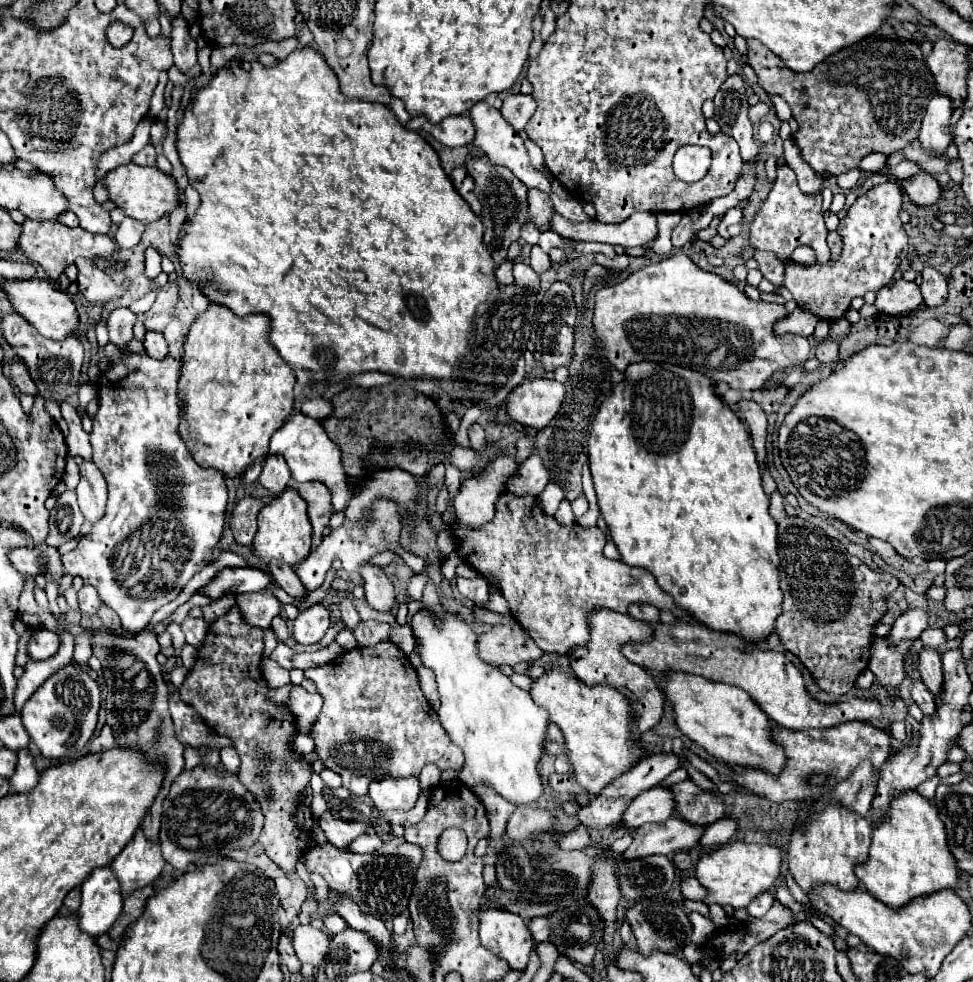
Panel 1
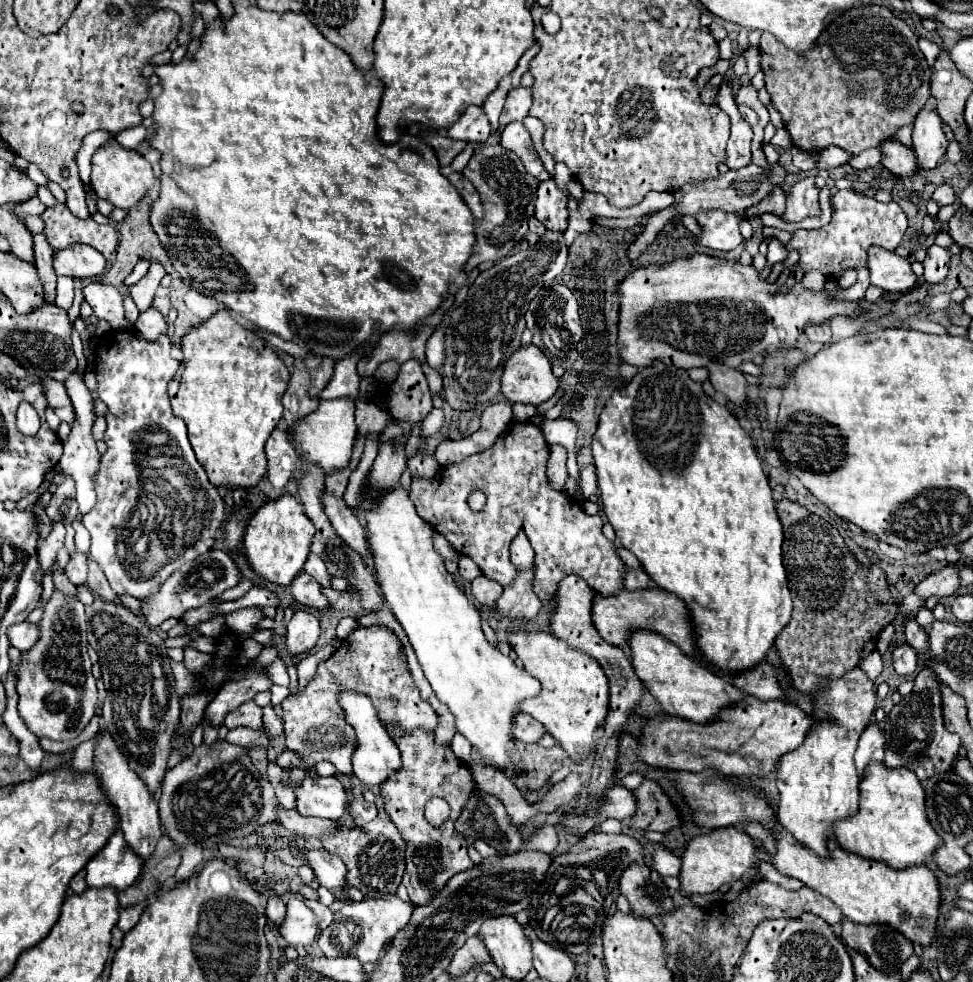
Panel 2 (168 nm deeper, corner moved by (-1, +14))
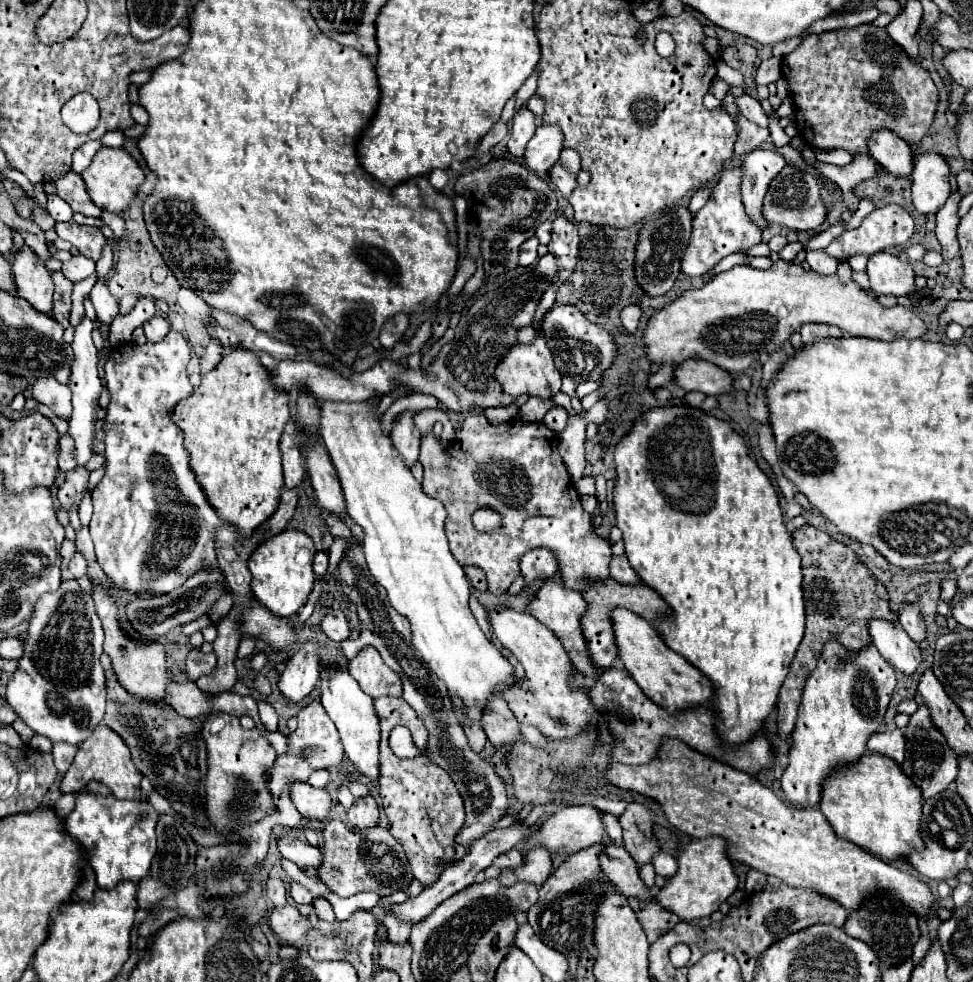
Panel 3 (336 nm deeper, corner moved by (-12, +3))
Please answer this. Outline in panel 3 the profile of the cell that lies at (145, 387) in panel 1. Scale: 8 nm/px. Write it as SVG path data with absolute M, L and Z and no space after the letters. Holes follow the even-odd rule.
M170 329L158 343L146 341L144 345L124 343L114 347L104 363L104 379L110 391L110 405L106 407L108 411L102 427L106 445L106 475L92 493L94 515L90 521L90 533L96 561L102 571L118 587L134 595L170 593L186 581L188 573L194 573L192 565L196 571L216 565L212 537L224 521L210 507L202 487L196 483L196 477L188 465L188 451L182 445L184 435L168 415L170 407L194 391L186 375L188 359L190 349L184 343L182 333Z

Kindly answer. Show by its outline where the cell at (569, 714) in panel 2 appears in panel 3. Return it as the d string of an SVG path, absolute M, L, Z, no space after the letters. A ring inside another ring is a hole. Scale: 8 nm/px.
M494 607L492 611L488 611L488 623L492 627L494 637L506 649L510 649L510 653L524 667L524 677L520 679L520 683L504 691L504 699L520 723L538 727L542 735L550 739L572 739L588 727L590 717L600 717L586 689L572 691L568 687L568 677L574 671L574 667L562 643L548 627L544 627L532 615L518 613L512 607Z

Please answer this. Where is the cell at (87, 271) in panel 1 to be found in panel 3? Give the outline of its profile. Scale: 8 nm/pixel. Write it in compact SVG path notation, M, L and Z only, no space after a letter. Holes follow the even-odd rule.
M72 255L70 261L62 263L62 273L72 283L78 283L96 271L96 263L84 255Z

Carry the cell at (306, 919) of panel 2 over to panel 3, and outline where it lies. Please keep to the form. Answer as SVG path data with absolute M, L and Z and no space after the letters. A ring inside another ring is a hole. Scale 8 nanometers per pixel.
M292 905L274 907L272 913L266 917L266 923L272 927L272 931L278 935L278 939L288 941L288 943L302 939L310 929L308 917L302 917L298 913L298 909Z

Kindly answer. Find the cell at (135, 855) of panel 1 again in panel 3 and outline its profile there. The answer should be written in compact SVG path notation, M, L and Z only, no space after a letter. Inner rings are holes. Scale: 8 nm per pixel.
M100 723L100 727L96 727L96 731L92 731L92 735L78 745L78 753L74 757L72 767L68 769L68 773L62 777L60 783L60 793L74 793L80 787L84 787L90 781L98 781L106 787L112 789L116 799L138 799L138 801L146 801L146 795L140 791L140 779L142 773L136 769L136 765L130 759L130 751L126 747L126 743L104 723Z

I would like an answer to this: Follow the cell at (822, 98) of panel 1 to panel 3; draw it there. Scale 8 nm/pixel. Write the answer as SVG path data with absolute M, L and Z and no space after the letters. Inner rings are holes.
M872 23L854 29L826 31L820 35L806 35L796 51L782 59L782 75L790 81L792 99L796 105L796 127L806 145L818 149L846 149L850 153L868 153L868 137L874 129L890 129L906 143L918 143L932 125L938 105L938 89L928 71L920 63L906 57L906 53L888 37L886 29Z

